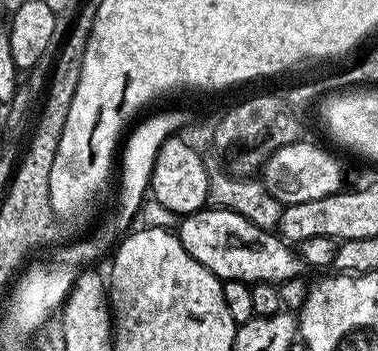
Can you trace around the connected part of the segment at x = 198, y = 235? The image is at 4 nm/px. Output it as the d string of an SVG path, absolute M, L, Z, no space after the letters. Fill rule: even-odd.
M204 207L197 213L180 218L175 229L181 241L183 251L203 263L224 283L227 281L244 281L246 283L280 283L292 281L303 269L303 262L288 244L282 241L276 232L260 229L250 219L236 214L233 210Z

